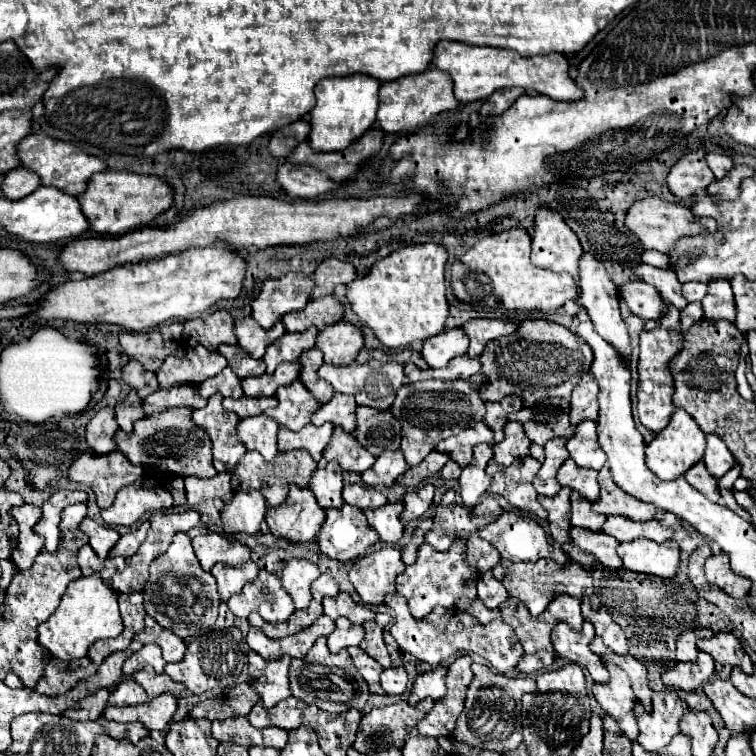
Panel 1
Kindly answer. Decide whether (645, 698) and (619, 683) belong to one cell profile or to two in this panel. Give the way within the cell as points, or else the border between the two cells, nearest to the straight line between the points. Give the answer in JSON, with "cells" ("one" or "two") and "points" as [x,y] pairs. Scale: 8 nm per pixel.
{"cells":"two","points":[[606,661],[613,662],[616,666],[624,669],[624,672],[627,673],[631,680],[631,687],[638,697],[639,703]]}

